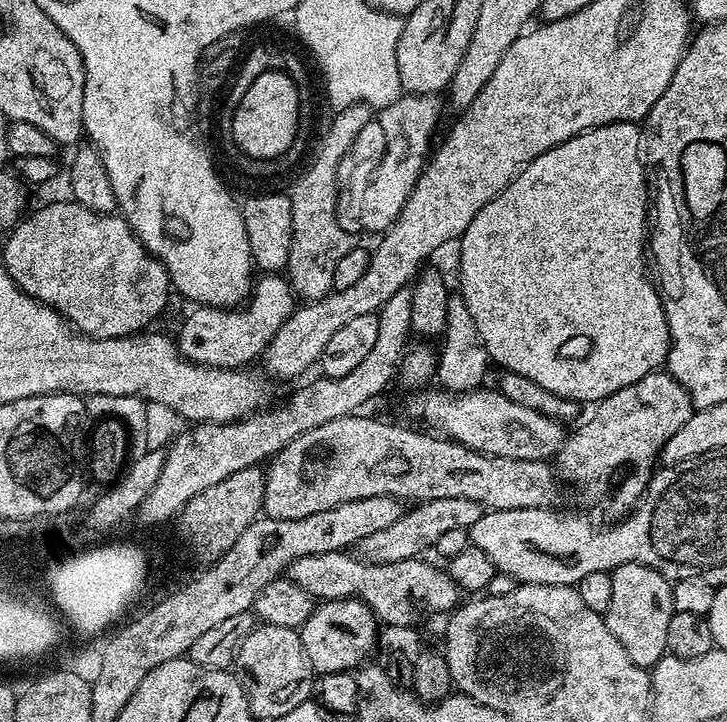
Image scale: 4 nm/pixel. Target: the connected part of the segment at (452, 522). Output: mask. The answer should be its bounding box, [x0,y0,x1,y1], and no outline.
[358,498,485,564]

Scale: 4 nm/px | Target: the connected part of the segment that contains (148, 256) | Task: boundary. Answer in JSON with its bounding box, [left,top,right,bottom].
[2,203,168,340]

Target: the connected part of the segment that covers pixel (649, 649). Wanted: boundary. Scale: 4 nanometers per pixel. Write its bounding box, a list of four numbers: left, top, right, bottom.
[606,564,673,669]

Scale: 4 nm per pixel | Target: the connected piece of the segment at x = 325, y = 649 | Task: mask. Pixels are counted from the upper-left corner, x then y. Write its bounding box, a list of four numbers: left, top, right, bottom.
[298,600,378,673]

